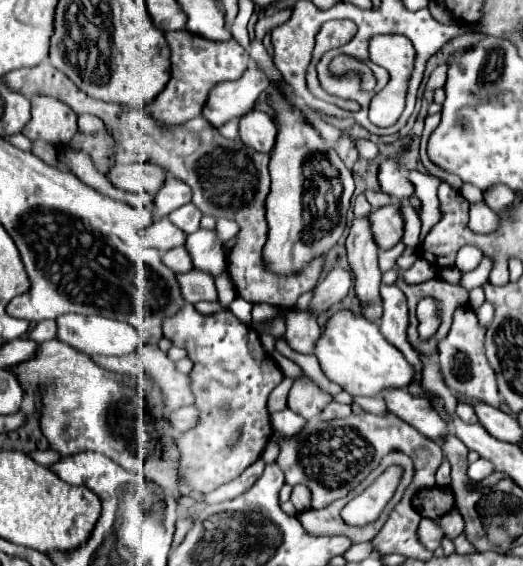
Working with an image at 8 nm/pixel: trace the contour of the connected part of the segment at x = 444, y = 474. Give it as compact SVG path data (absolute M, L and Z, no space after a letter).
M444 459L442 465L436 471L436 485L438 487L448 487L450 485L450 463Z

